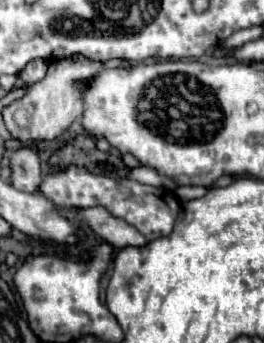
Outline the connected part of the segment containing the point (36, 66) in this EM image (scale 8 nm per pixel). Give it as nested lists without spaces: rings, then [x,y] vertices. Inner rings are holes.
[[[32,60],[32,62],[18,74],[18,78],[20,78],[26,86],[32,86],[32,84],[40,82],[40,80],[46,76],[46,70],[48,70],[48,62],[46,62],[46,60]]]

